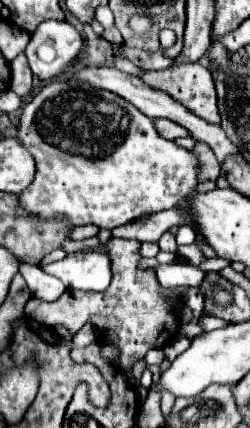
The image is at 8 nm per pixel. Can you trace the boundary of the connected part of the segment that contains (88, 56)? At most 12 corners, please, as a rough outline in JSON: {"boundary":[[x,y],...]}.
{"boundary":[[84,24],[86,50],[76,61],[112,67],[110,42]]}

